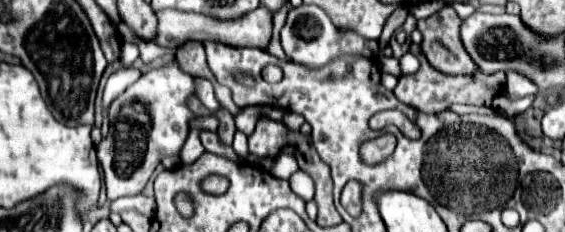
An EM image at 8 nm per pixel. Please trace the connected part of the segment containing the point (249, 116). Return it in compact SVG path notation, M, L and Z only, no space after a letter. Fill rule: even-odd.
M250 106L243 108L242 111L234 116L237 130L249 136L255 129L256 123L260 118L260 107Z

